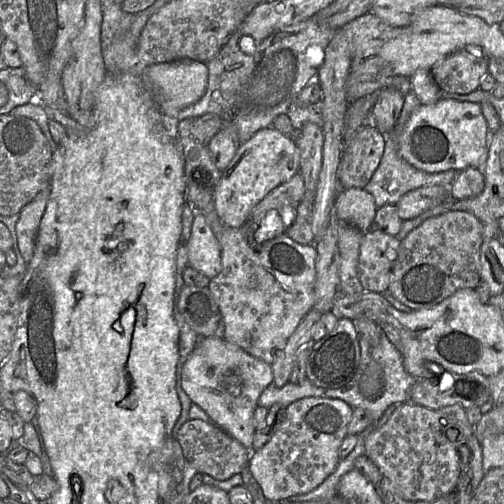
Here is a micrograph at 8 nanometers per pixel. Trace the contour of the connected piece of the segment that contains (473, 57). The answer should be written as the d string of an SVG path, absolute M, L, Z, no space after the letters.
M467 46L450 54L430 69L442 93L468 95L480 89L490 59L479 46Z

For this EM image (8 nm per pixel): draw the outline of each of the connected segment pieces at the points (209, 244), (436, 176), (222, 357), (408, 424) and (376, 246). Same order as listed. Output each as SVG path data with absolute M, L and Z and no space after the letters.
M196 214L187 244L188 266L210 280L221 271L221 247L212 228L202 214Z
M388 134L386 136L385 149L381 161L363 189L373 196L376 207L380 208L388 204L396 205L403 195L419 187L431 187L434 185L450 186L456 178L456 173L457 171L455 170L428 173L415 168L399 155L397 135L393 136L392 134Z
M200 338L182 369L181 387L216 426L252 452L254 411L261 393L273 382L271 364L256 358L224 338Z
M412 402L401 403L395 411L391 414L387 422L379 429L370 433L364 442L365 455L378 467L383 477L389 479L393 486L396 488L399 495L408 501L434 501L440 499L441 497L453 493L455 490L459 470L460 470L460 460L459 460L459 448L461 445L466 443L469 438L475 434L475 426L472 425L466 416L466 410L459 404L454 404L450 406L445 406L440 409L432 409L428 407L421 406Z
M382 231L364 232L359 248L357 274L364 292L388 293L390 273L400 241Z

